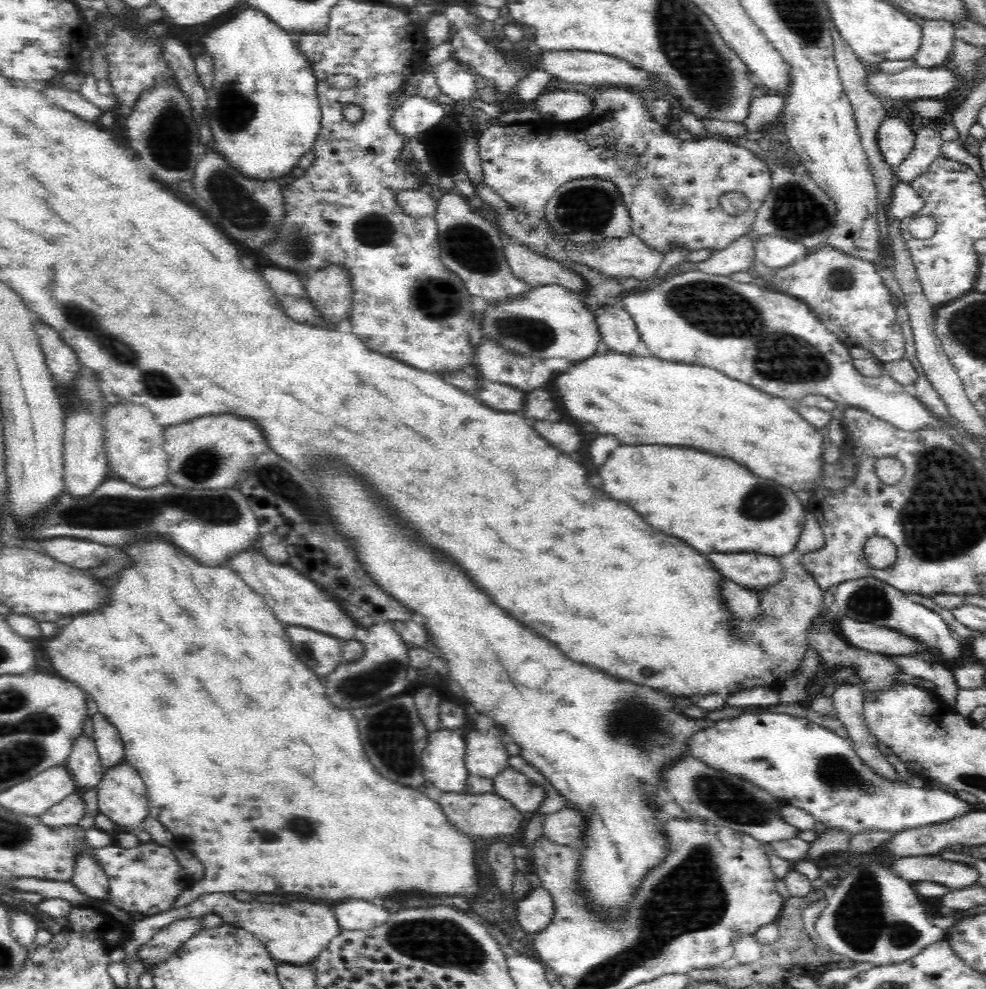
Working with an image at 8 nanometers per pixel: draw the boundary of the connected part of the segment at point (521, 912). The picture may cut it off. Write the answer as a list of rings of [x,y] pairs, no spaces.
[[[533,888],[517,902],[516,918],[528,934],[540,934],[552,924],[557,914],[553,896],[544,888]]]

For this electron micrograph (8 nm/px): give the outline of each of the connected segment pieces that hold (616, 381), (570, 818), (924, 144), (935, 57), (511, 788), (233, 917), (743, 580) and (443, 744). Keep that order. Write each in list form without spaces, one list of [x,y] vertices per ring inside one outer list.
[[[596,351],[588,360],[582,362],[574,362],[570,370],[560,373],[554,380],[554,392],[564,408],[564,412],[568,412],[570,416],[578,418],[578,420],[586,420],[590,424],[596,426],[596,430],[600,434],[614,434],[620,442],[624,444],[672,444],[672,446],[692,446],[704,452],[712,452],[716,456],[726,456],[736,460],[738,464],[746,466],[750,472],[754,472],[756,476],[762,478],[772,478],[784,486],[788,486],[790,490],[812,490],[814,488],[814,480],[820,476],[822,462],[822,444],[824,438],[820,434],[820,430],[816,430],[810,422],[804,420],[804,417],[795,409],[790,408],[784,400],[778,400],[774,396],[766,396],[764,392],[758,392],[756,388],[750,388],[748,384],[738,384],[738,380],[730,380],[728,376],[722,372],[715,371],[714,368],[698,367],[694,364],[667,363],[666,360],[660,360],[648,354],[640,355],[638,353],[624,355],[620,352]]]
[[[570,807],[545,815],[541,828],[550,841],[572,846],[579,846],[586,832],[582,813]]]
[[[921,125],[916,128],[916,142],[912,151],[895,168],[895,178],[912,184],[913,180],[922,174],[929,172],[930,167],[941,155],[943,140],[940,133],[932,125]]]
[[[919,19],[922,28],[922,44],[914,58],[914,64],[924,68],[946,65],[954,40],[954,25],[940,20]]]
[[[509,766],[493,778],[493,792],[506,797],[514,808],[524,814],[535,811],[544,797],[550,795],[548,790],[542,786],[536,786],[531,778]]]
[[[203,893],[198,900],[194,900],[183,908],[144,916],[143,919],[133,923],[131,927],[134,928],[134,944],[130,944],[130,948],[126,948],[126,958],[132,961],[138,955],[139,948],[148,942],[159,929],[176,920],[198,918],[205,915],[218,916],[222,922],[228,923],[230,926],[242,928],[254,934],[265,944],[276,964],[308,966],[342,932],[333,910],[324,904],[290,902],[290,900],[286,900],[286,904],[272,904],[272,902],[282,902],[282,900],[268,900],[268,898],[260,900],[258,898],[251,902],[243,902],[237,900],[232,893]]]
[[[710,553],[706,555],[714,570],[723,578],[749,588],[762,588],[779,579],[782,573],[780,558],[748,553]]]
[[[440,729],[429,733],[421,763],[425,780],[430,780],[444,793],[465,790],[469,772],[465,765],[465,736],[456,729]]]

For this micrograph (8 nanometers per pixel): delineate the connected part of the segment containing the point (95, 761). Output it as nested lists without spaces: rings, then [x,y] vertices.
[[[80,734],[71,745],[70,756],[64,763],[76,781],[78,792],[98,788],[106,768],[99,759],[93,737]]]

